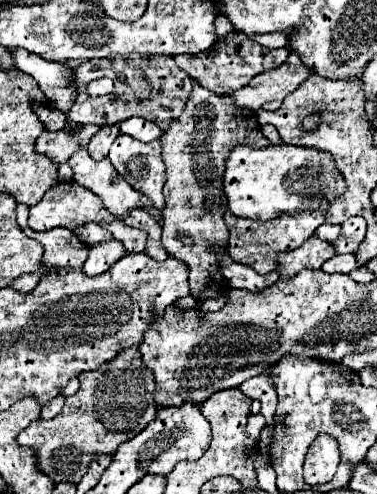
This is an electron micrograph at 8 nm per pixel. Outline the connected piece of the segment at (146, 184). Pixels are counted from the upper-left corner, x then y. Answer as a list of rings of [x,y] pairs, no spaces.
[[[120,135],[114,141],[108,159],[134,189],[150,197],[160,213],[164,211],[166,203],[162,187],[166,181],[166,173],[162,163],[160,139],[142,143],[130,135]]]

